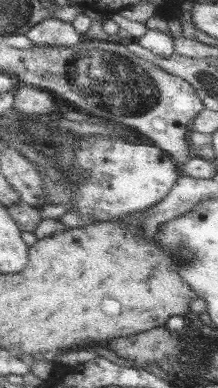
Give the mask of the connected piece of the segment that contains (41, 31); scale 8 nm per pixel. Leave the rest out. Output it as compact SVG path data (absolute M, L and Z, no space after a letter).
M50 17L48 20L35 26L27 36L36 46L63 46L72 48L86 39L85 35L76 30L72 22L66 22L58 17Z

